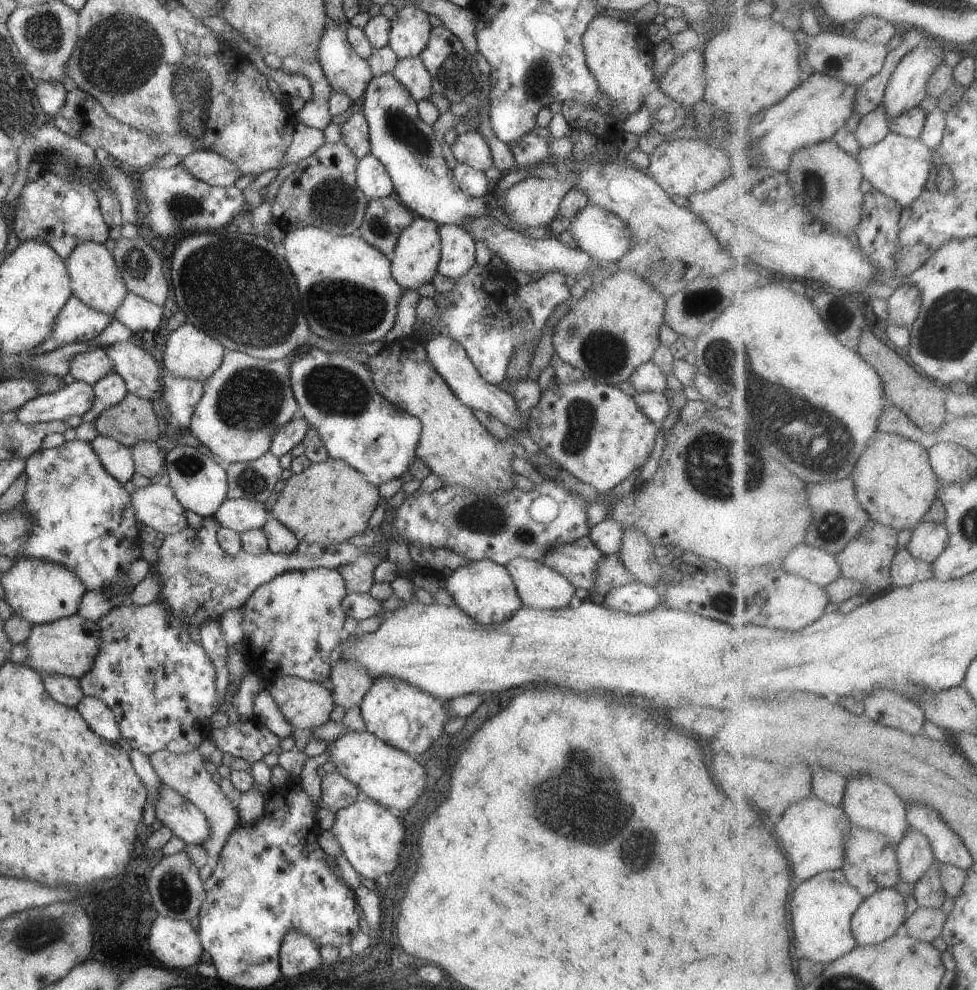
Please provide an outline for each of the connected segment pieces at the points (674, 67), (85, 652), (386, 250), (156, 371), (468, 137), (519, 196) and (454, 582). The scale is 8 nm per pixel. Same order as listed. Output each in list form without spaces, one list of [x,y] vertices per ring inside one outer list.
[[[704,47],[689,50],[678,56],[662,78],[658,79],[659,90],[683,107],[692,107],[704,94],[704,85],[707,83],[704,71]]]
[[[80,614],[60,618],[50,623],[32,625],[32,630],[25,640],[28,648],[26,664],[42,674],[66,675],[82,678],[92,670],[96,657],[102,648],[102,638],[98,622],[84,620]]]
[[[395,195],[371,199],[368,201],[362,224],[353,235],[362,237],[368,244],[390,257],[400,232],[408,228],[415,218],[416,215]]]
[[[126,338],[103,348],[114,362],[114,371],[124,379],[128,392],[154,402],[165,375],[160,362]]]
[[[469,130],[450,145],[457,162],[485,173],[494,164],[488,143],[478,130]]]
[[[573,171],[569,173],[564,180],[559,179],[541,179],[538,177],[528,177],[520,182],[513,184],[508,190],[500,195],[504,204],[500,206],[513,222],[517,222],[523,228],[530,226],[548,227],[558,215],[558,208],[561,206],[562,198],[570,190],[576,186],[576,177]]]
[[[490,560],[469,561],[468,564],[451,572],[445,582],[445,589],[452,595],[460,610],[474,622],[484,626],[506,622],[523,605],[506,567]]]

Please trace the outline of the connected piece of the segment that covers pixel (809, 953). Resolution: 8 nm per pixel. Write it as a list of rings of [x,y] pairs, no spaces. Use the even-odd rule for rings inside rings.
[[[844,869],[824,871],[807,881],[799,881],[793,900],[793,918],[799,954],[829,965],[850,954],[860,945],[853,929],[853,918],[867,898],[852,886]]]

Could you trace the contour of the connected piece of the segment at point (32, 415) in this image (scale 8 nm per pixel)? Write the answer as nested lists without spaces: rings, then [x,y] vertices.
[[[74,381],[60,392],[38,395],[16,410],[16,421],[22,424],[66,421],[74,415],[84,416],[92,406],[93,386],[84,381]]]

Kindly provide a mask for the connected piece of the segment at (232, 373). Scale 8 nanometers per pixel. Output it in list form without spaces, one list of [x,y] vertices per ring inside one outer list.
[[[226,351],[220,368],[204,381],[202,398],[193,409],[191,434],[226,465],[250,462],[268,453],[276,429],[299,415],[290,384],[292,361],[292,354],[268,361]]]

